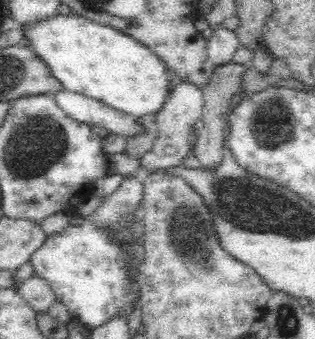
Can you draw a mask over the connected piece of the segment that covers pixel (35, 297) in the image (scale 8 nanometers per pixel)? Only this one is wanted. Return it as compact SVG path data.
M36 274L23 279L16 290L38 315L48 315L50 306L57 300L48 282Z

